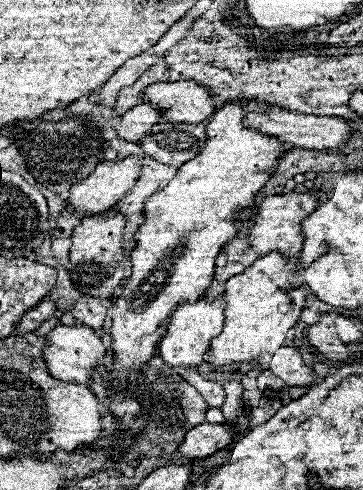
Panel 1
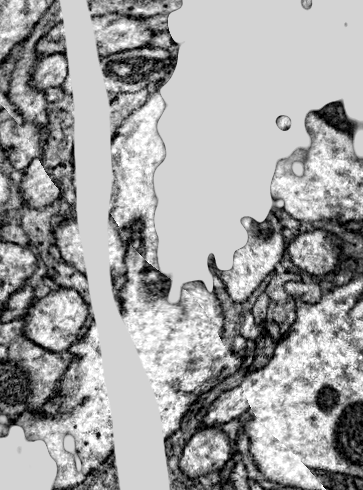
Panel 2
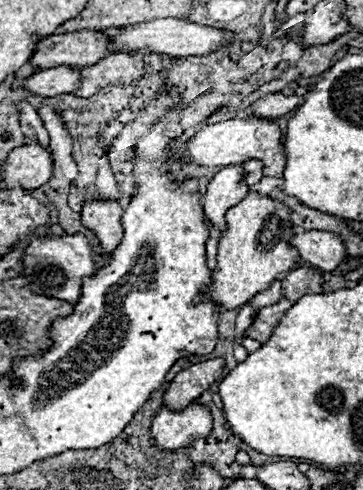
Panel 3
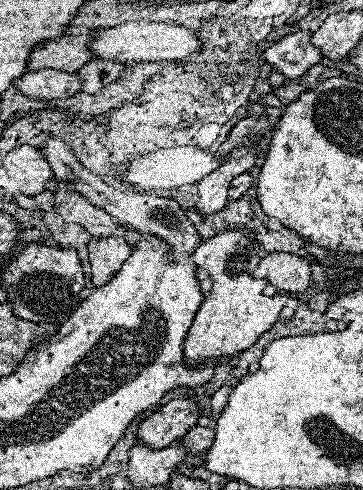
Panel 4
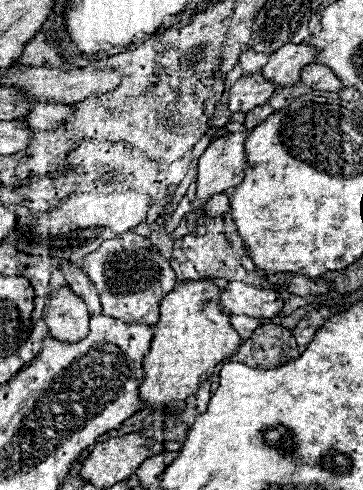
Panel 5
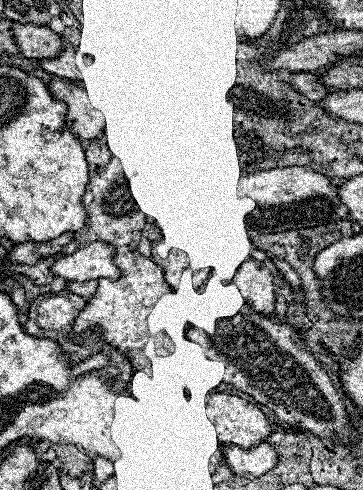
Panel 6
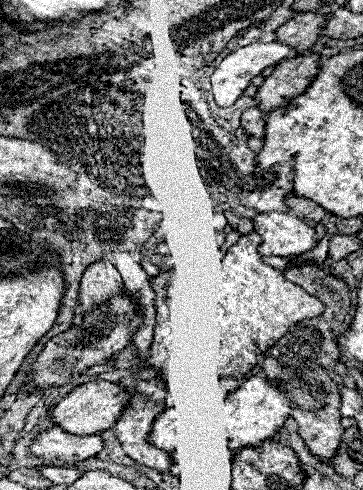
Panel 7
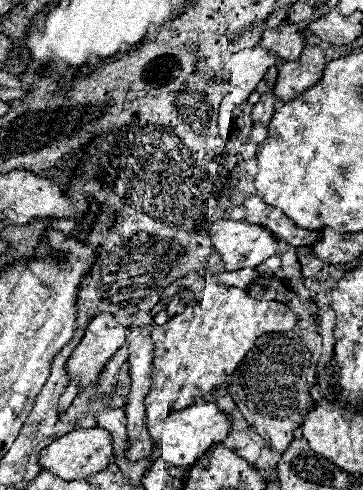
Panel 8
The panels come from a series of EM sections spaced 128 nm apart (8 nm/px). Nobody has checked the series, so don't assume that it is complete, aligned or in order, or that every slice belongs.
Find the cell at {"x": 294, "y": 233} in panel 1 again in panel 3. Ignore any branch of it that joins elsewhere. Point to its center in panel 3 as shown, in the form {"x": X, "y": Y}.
{"x": 232, "y": 142}

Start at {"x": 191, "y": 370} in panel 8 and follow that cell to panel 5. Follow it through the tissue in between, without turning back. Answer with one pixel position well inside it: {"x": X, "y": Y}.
{"x": 194, "y": 334}

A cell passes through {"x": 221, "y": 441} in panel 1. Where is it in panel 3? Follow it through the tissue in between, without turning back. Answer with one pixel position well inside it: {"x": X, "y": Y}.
{"x": 190, "y": 385}

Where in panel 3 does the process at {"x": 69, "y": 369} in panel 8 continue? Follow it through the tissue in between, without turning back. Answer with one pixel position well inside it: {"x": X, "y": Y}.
{"x": 104, "y": 217}

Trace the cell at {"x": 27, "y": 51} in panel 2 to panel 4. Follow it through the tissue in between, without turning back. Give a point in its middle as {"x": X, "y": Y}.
{"x": 71, "y": 205}

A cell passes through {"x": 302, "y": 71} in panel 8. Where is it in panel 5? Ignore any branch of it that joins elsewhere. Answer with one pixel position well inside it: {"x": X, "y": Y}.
{"x": 223, "y": 166}

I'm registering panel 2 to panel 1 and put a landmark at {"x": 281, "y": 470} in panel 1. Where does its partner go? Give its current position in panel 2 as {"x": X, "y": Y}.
{"x": 302, "y": 398}

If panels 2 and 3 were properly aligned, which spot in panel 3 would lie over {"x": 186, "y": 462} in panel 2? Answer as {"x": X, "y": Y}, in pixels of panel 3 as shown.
{"x": 171, "y": 426}

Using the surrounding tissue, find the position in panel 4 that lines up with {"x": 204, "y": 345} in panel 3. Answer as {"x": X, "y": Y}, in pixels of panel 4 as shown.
{"x": 203, "y": 375}

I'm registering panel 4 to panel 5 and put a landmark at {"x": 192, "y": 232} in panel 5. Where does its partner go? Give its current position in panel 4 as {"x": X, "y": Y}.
{"x": 216, "y": 198}

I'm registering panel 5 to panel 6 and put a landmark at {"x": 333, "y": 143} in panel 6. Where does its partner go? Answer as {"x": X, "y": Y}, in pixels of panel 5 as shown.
{"x": 0, "y": 174}

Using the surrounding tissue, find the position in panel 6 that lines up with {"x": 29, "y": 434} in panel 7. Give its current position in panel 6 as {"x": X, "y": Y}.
{"x": 307, "y": 450}

